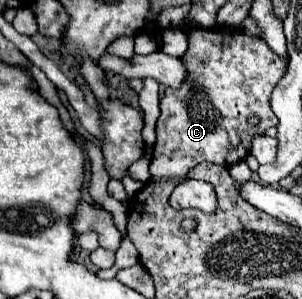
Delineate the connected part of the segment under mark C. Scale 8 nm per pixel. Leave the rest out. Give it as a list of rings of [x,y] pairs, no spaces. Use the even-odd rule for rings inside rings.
[[[218,27],[218,29],[190,29],[190,31],[186,31],[186,35],[188,35],[188,49],[186,49],[186,53],[184,53],[184,57],[182,57],[182,63],[186,65],[186,85],[182,85],[182,89],[166,89],[164,91],[164,97],[160,97],[160,109],[162,109],[162,115],[160,115],[160,119],[158,119],[158,123],[156,123],[156,143],[154,143],[154,155],[152,155],[152,165],[150,165],[150,181],[160,181],[160,179],[164,179],[164,181],[168,181],[170,177],[174,177],[174,179],[184,179],[186,177],[186,173],[194,167],[194,165],[198,165],[198,163],[202,163],[202,161],[210,161],[210,163],[216,163],[216,165],[226,165],[226,167],[230,167],[230,165],[236,165],[236,163],[240,163],[240,161],[244,161],[248,155],[250,155],[250,141],[256,137],[256,135],[264,135],[266,133],[266,129],[268,127],[272,127],[272,125],[278,125],[278,117],[274,115],[274,111],[272,111],[272,107],[270,107],[270,95],[272,95],[272,91],[274,91],[274,85],[282,79],[282,73],[286,73],[286,63],[284,63],[284,59],[282,57],[278,57],[262,39],[256,39],[256,37],[248,37],[248,35],[244,35],[240,29],[232,29],[232,27]],[[250,117],[260,117],[260,123],[258,125],[252,125],[248,119]]]

